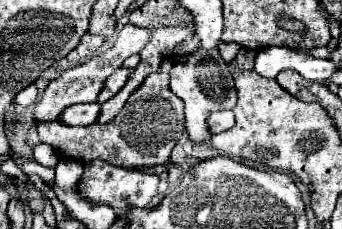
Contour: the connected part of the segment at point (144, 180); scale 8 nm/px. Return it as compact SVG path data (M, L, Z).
M95 161L95 163L85 163L85 173L83 179L79 181L79 195L87 197L93 203L107 203L115 209L115 213L125 213L127 207L147 207L147 203L157 195L157 183L159 175L155 173L145 173L139 169L127 169L127 167L115 167L111 163Z

